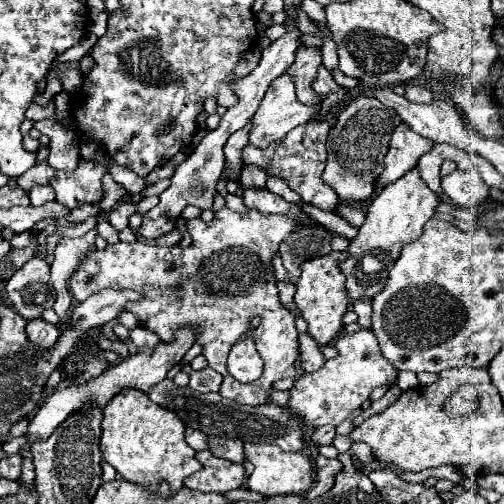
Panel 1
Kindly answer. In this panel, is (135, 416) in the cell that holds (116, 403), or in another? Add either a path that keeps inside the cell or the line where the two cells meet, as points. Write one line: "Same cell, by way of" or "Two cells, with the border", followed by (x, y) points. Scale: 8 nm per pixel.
Same cell, by way of (116, 409)

